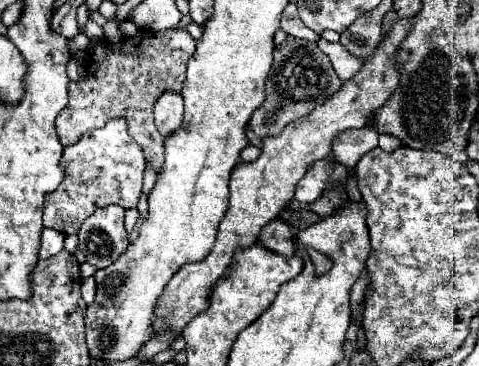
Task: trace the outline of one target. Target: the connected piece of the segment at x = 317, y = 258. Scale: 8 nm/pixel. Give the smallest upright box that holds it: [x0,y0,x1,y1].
[308,250,330,274]

